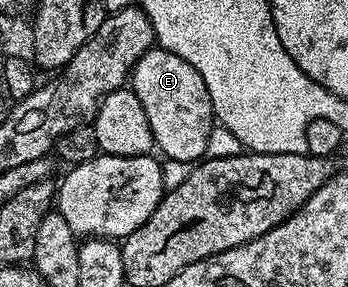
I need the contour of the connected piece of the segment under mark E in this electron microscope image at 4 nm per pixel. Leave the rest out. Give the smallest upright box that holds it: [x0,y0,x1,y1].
[131,46,215,162]

